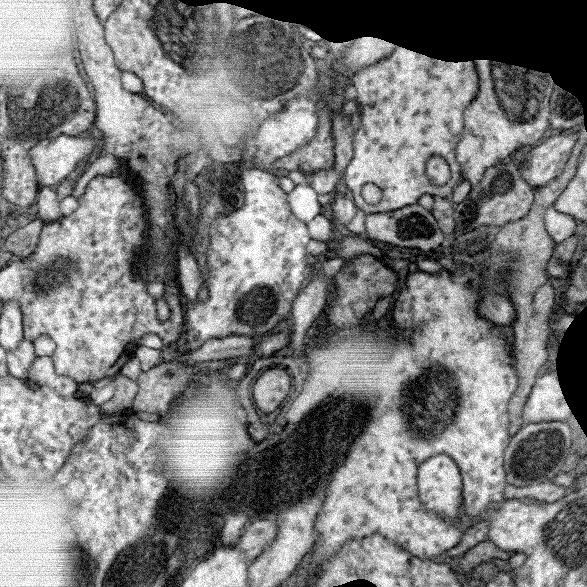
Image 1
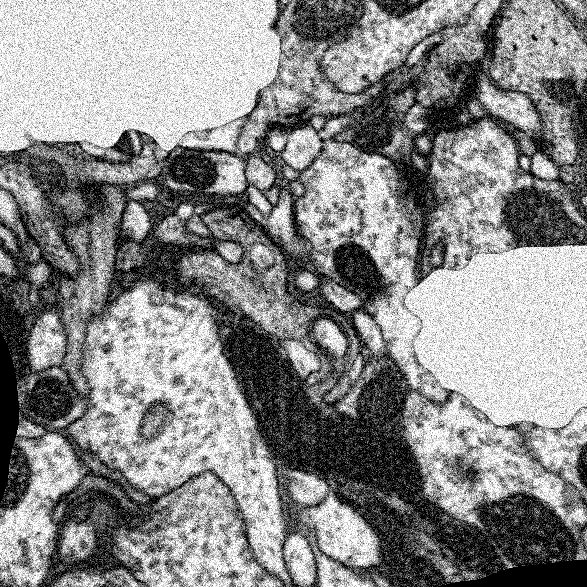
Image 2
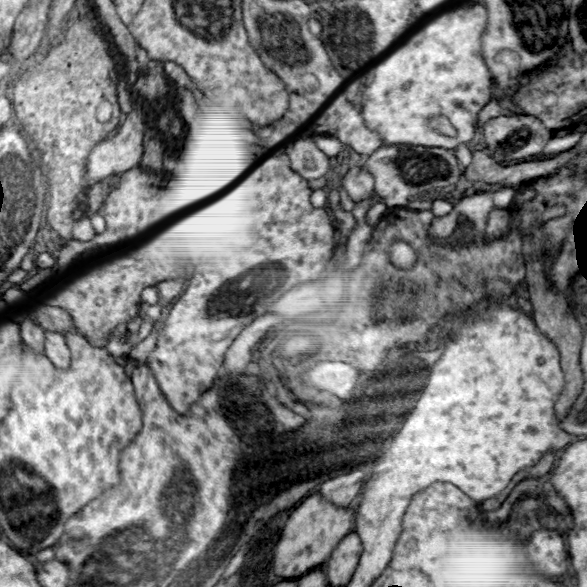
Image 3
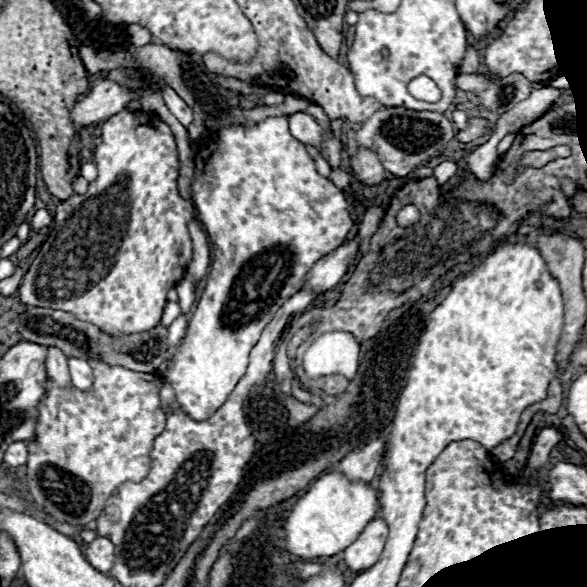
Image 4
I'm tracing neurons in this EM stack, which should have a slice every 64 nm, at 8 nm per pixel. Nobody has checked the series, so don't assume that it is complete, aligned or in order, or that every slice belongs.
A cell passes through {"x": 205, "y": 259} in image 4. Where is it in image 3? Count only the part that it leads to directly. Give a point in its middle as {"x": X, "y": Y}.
{"x": 169, "y": 288}

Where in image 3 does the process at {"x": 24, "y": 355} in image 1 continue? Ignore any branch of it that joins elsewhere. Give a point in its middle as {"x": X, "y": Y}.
{"x": 56, "y": 350}

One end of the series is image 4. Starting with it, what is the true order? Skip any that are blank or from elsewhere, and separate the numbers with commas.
4, 3, 2, 1

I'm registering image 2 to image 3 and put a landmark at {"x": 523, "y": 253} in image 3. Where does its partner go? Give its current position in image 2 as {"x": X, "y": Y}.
{"x": 113, "y": 247}

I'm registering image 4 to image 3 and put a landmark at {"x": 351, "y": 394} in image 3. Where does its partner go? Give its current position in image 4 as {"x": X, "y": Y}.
{"x": 355, "y": 362}

